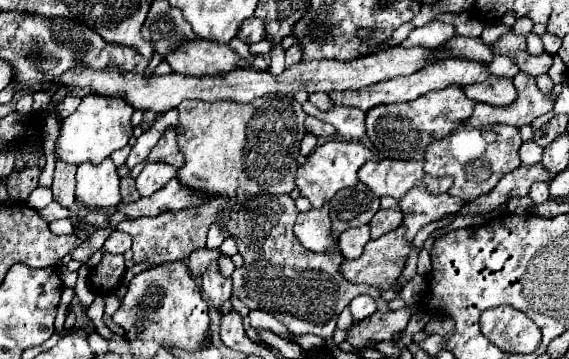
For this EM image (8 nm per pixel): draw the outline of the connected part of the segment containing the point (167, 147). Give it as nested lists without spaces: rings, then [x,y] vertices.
[[[174,131],[164,133],[164,139],[160,139],[160,143],[152,149],[146,163],[168,163],[174,169],[180,169],[184,165],[184,157],[182,157],[182,153],[178,149]]]

